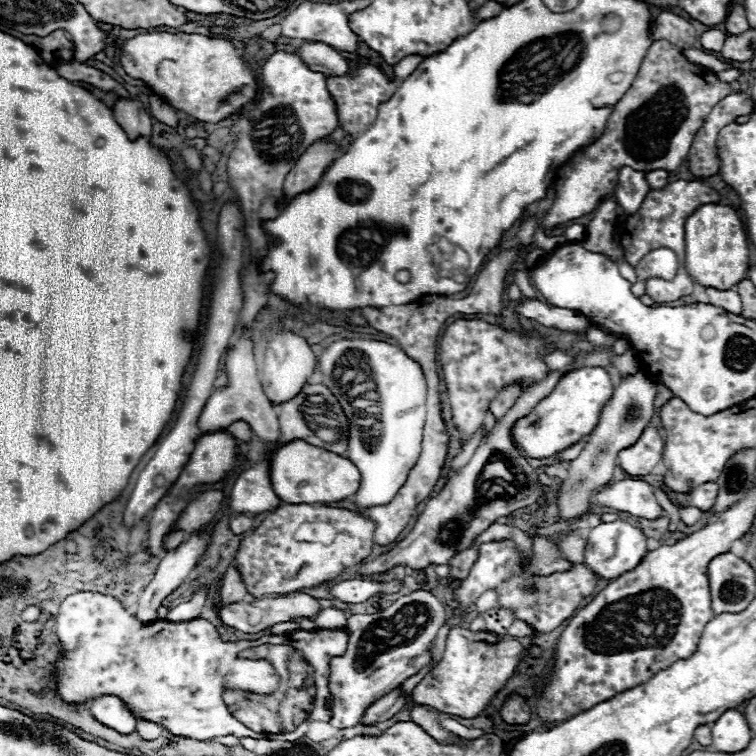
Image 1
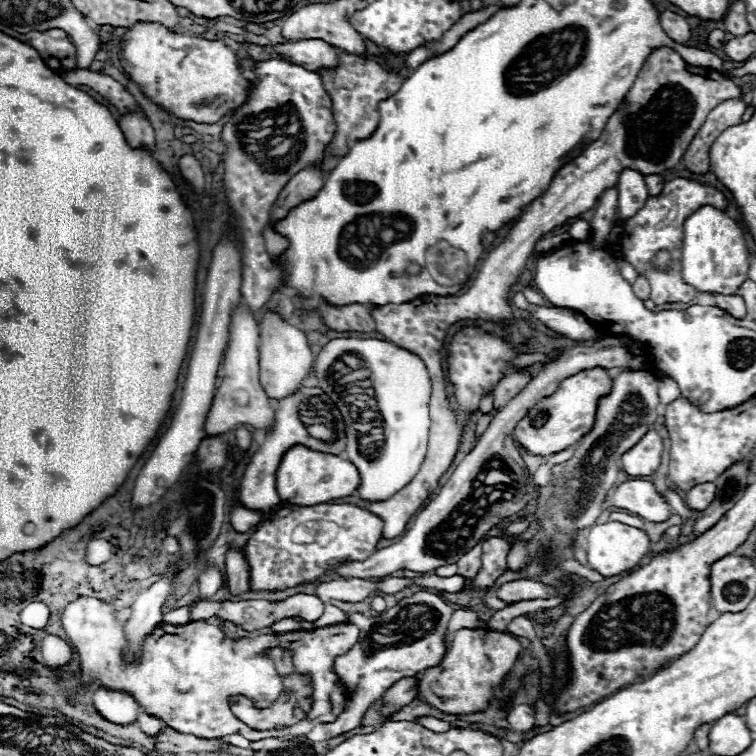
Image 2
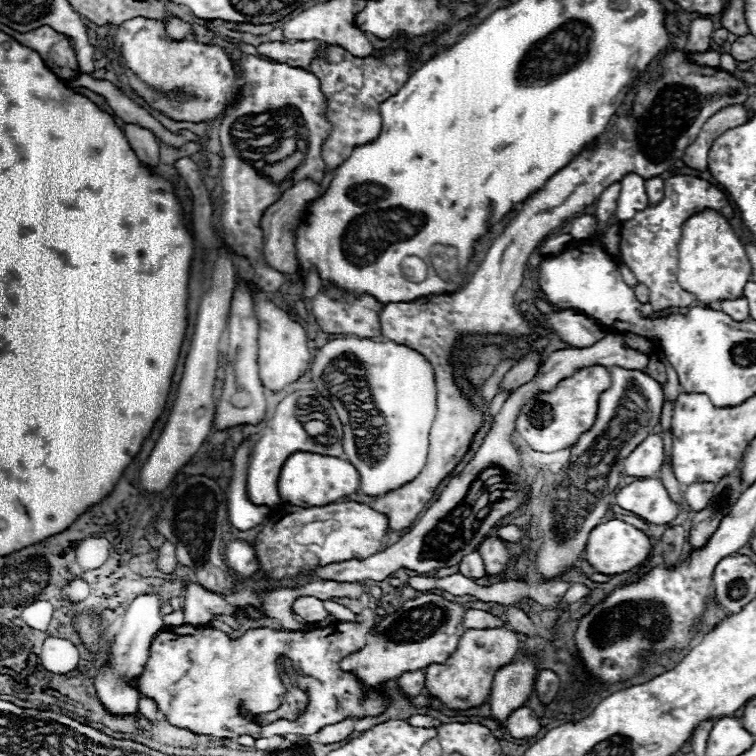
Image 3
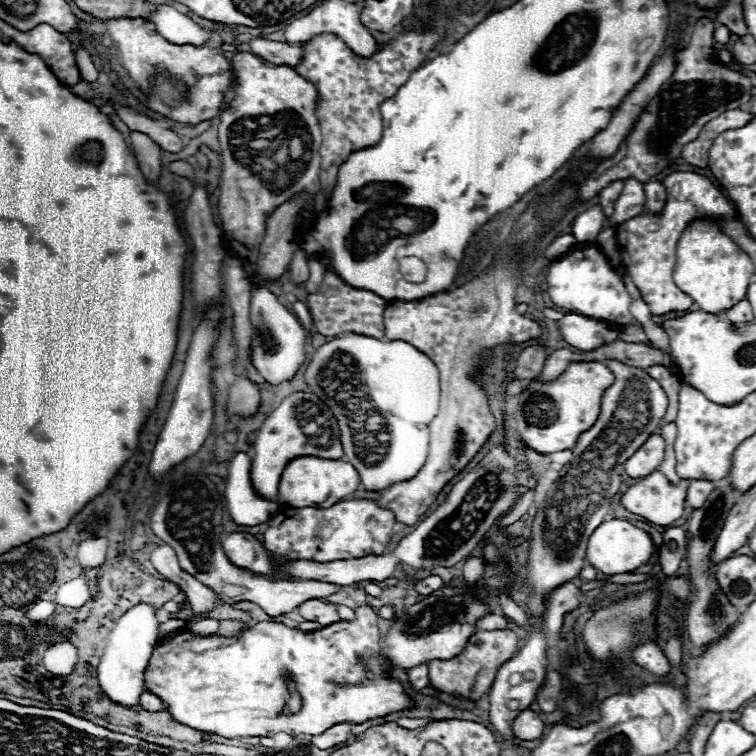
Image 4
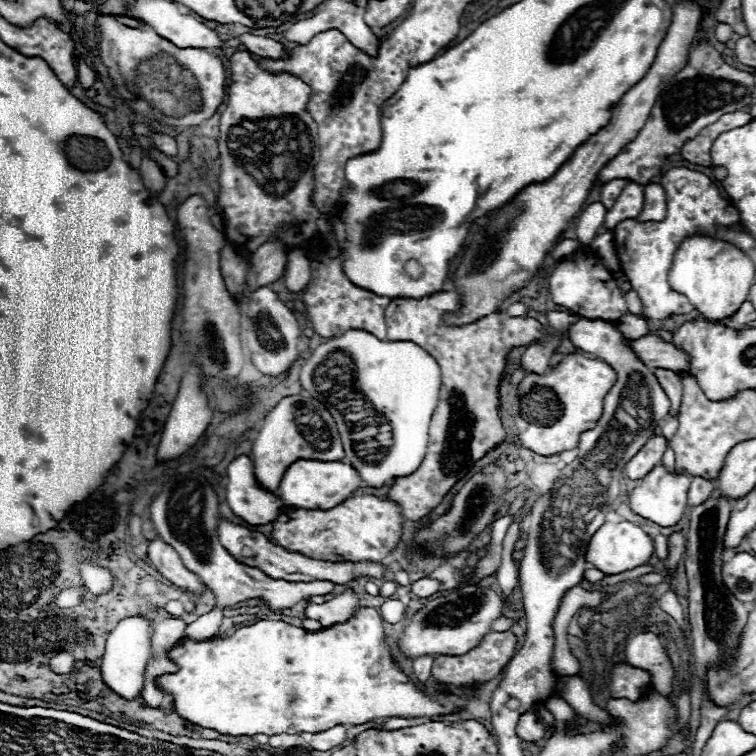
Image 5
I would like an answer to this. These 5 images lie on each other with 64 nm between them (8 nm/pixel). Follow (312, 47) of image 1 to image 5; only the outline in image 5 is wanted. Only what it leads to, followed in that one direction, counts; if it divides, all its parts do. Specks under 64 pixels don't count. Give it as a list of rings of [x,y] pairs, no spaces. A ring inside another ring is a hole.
[[[242,34],[238,36],[238,40],[244,44],[244,48],[256,56],[268,56],[268,58],[282,58],[284,56],[284,50],[286,46],[272,40],[272,38],[264,38],[264,36],[252,36],[252,34]]]

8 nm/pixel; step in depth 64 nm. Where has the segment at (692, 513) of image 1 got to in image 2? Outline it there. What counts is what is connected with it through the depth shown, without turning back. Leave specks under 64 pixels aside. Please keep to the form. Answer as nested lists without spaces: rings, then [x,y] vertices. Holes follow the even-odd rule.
[[[666,488],[666,498],[668,498],[668,502],[670,502],[670,506],[672,506],[672,510],[676,514],[680,514],[682,518],[690,518],[692,516],[692,510],[684,504],[682,496],[674,488]]]

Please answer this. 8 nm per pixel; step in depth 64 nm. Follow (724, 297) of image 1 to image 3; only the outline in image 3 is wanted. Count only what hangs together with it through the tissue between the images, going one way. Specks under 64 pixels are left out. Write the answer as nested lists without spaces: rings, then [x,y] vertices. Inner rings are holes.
[[[736,298],[736,300],[726,300],[720,304],[722,312],[728,314],[730,318],[734,318],[736,322],[742,322],[750,316],[750,310],[748,310],[748,300],[746,298]]]

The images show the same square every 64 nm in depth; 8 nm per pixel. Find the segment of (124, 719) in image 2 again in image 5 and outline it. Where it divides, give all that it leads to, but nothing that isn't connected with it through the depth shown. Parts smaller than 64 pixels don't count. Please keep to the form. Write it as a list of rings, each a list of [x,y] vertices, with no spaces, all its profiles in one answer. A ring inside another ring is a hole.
[[[144,616],[124,618],[112,630],[106,642],[106,652],[102,658],[102,678],[104,682],[122,698],[136,698],[144,688],[144,670],[150,660],[150,622]]]

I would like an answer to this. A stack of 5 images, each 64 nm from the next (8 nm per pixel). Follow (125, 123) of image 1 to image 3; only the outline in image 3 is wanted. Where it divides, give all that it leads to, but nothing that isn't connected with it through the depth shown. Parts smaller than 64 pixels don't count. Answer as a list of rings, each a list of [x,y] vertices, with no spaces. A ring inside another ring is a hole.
[[[126,124],[124,128],[124,134],[126,134],[126,140],[130,144],[130,148],[138,154],[140,162],[144,166],[152,166],[152,170],[156,170],[158,166],[158,156],[160,156],[160,146],[154,138],[154,134],[150,130],[144,130],[136,124]]]

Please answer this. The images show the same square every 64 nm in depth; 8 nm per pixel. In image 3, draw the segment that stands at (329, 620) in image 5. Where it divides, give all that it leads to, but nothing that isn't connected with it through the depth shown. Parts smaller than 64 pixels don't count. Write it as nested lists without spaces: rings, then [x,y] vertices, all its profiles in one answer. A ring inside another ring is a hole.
[[[302,596],[294,602],[292,612],[298,614],[300,618],[304,618],[306,622],[322,622],[330,616],[330,612],[322,606],[322,600],[312,598],[312,596]]]

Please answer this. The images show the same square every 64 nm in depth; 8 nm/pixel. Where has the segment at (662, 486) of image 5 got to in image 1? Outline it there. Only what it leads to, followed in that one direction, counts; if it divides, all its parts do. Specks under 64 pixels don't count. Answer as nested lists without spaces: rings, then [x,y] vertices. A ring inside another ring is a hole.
[[[626,478],[620,482],[612,482],[600,494],[596,494],[596,504],[626,512],[634,518],[656,520],[662,516],[662,508],[656,502],[652,484],[644,480]]]

